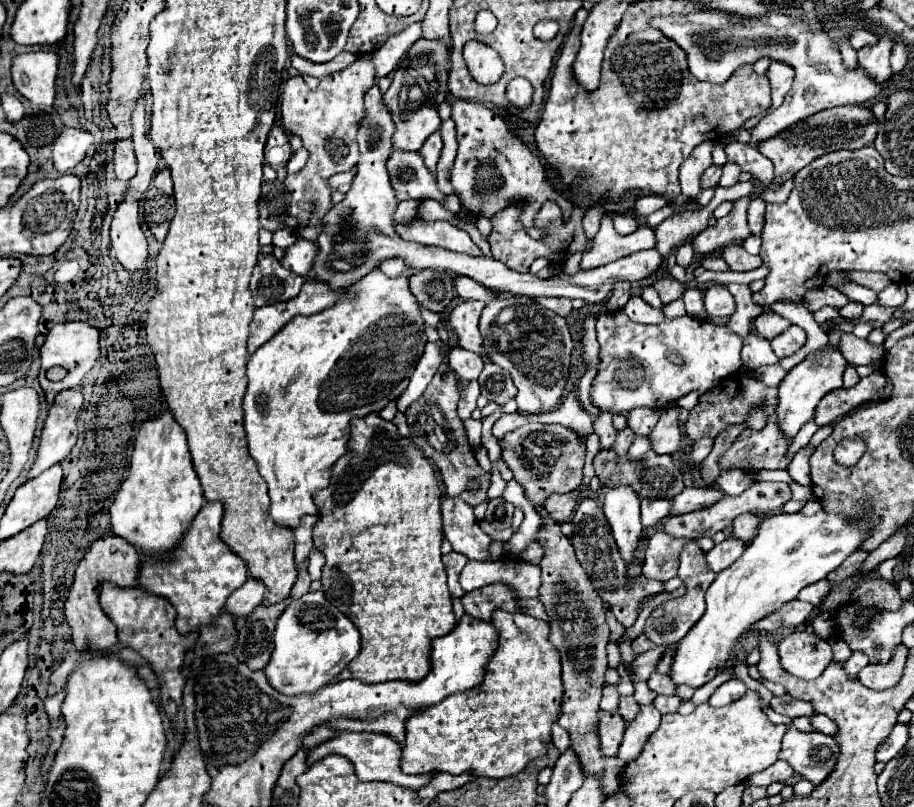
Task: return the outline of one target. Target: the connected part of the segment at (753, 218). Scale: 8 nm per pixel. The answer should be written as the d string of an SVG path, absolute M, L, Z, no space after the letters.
M835 107L827 111L819 111L803 121L799 121L795 127L789 127L787 131L779 133L775 139L767 139L767 143L759 145L759 151L773 161L775 168L775 178L773 182L762 190L757 198L753 199L749 205L749 229L755 236L761 236L764 225L765 209L767 203L762 199L762 194L767 190L780 186L787 179L791 179L799 169L809 165L813 159L839 151L839 149L857 149L873 143L877 135L877 119L873 117L871 109L867 107Z

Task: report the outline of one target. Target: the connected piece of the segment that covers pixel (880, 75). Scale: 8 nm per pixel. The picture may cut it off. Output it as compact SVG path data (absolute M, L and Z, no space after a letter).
M879 33L877 45L867 45L857 51L861 69L865 69L871 75L871 79L875 79L875 83L883 83L893 75L889 67L891 47L893 47L893 39L885 33Z

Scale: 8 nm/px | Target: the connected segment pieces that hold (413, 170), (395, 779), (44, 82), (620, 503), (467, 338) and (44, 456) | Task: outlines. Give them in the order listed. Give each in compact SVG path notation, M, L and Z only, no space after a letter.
M395 149L387 161L391 185L399 201L411 199L411 195L423 195L441 201L445 195L437 189L433 173L425 167L423 157L415 151Z
M341 733L337 735L335 739L329 739L325 741L323 745L315 747L309 751L309 759L311 763L327 757L327 755L343 755L347 757L353 765L355 765L355 771L357 771L357 777L361 781L389 781L389 783L395 783L395 785L403 785L403 787L411 787L411 789L421 789L425 787L431 777L435 773L427 773L427 775L405 775L399 767L399 755L401 755L401 743L397 739L393 739L391 735L385 735L385 733Z
M55 51L23 53L13 59L13 85L35 105L55 103L55 79L59 71L59 55Z
M629 485L609 489L603 501L603 511L613 529L617 547L629 565L633 561L633 549L637 545L637 539L643 531L637 491L633 491L633 487Z
M461 301L449 311L449 325L453 333L457 335L457 343L463 349L475 351L483 357L483 347L481 347L481 335L477 329L479 315L483 311L485 303L481 301Z
M65 389L55 397L45 419L35 465L31 467L27 479L41 475L45 469L61 463L71 453L77 441L77 419L81 409L83 393L79 389Z

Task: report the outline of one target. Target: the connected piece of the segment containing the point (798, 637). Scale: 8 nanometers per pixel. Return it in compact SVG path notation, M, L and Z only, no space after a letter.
M793 631L779 643L779 657L785 671L811 681L833 661L831 645L811 631Z

